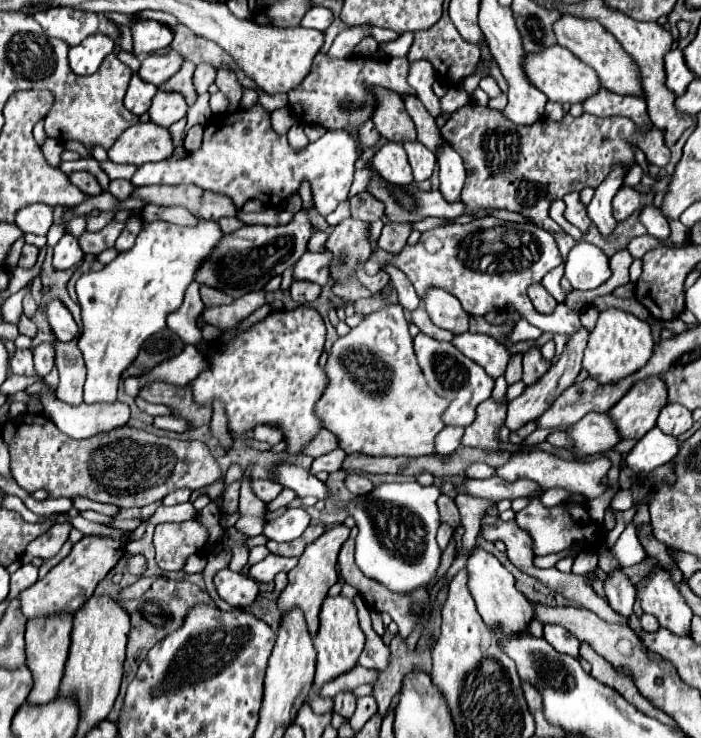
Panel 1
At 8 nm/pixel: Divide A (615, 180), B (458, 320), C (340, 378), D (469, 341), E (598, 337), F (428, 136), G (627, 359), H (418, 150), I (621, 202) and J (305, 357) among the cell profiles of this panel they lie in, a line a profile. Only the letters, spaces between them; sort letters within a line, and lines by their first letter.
A
B
C
D
E G
F
H
I
J

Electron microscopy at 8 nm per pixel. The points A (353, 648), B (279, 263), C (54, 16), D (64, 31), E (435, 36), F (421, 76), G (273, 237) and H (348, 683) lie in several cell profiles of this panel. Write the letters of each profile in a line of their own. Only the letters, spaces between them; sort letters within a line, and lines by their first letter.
A
B G
C D
E
F
H

